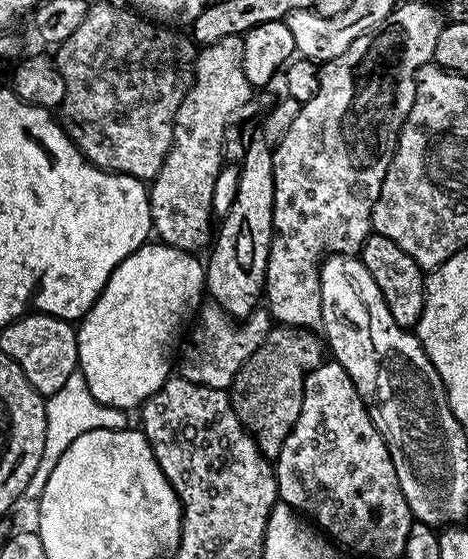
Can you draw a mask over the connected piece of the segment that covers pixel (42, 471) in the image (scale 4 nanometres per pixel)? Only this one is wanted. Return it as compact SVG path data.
M77 371L68 377L67 381L64 381L63 388L46 399L44 452L40 455L40 462L32 473L31 480L25 486L23 500L36 503L41 499L44 486L47 485L57 462L76 438L92 431L125 430L128 423L127 415L129 414L123 408L104 406L96 401L81 372Z

